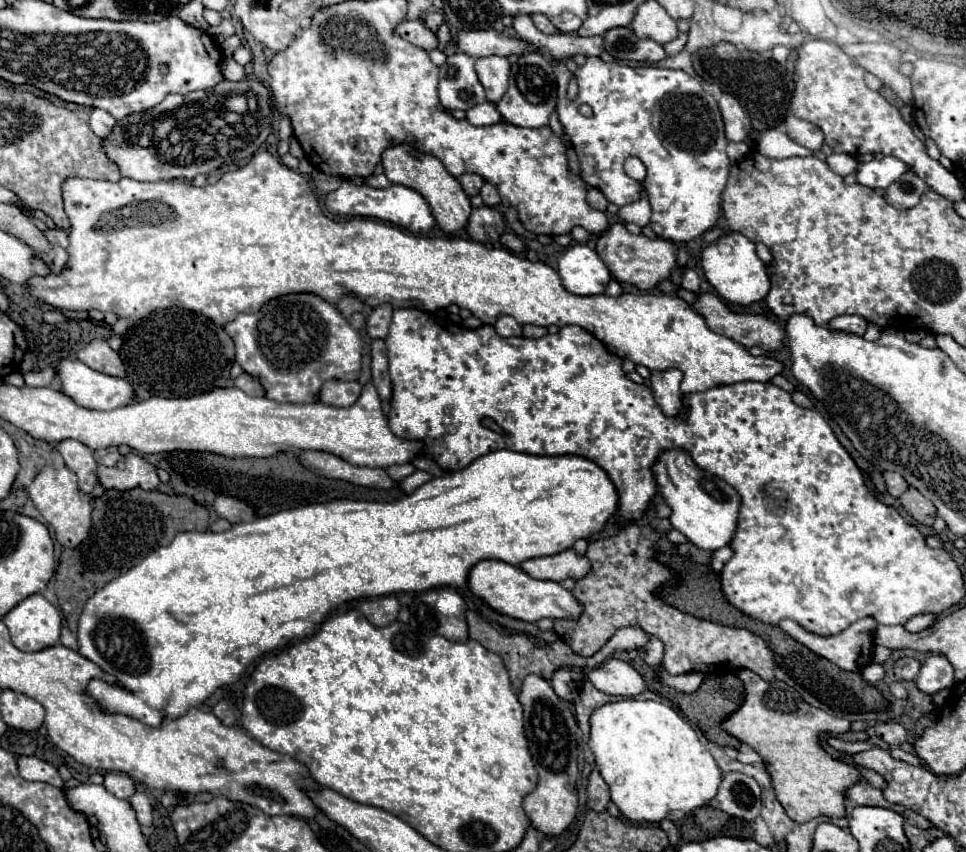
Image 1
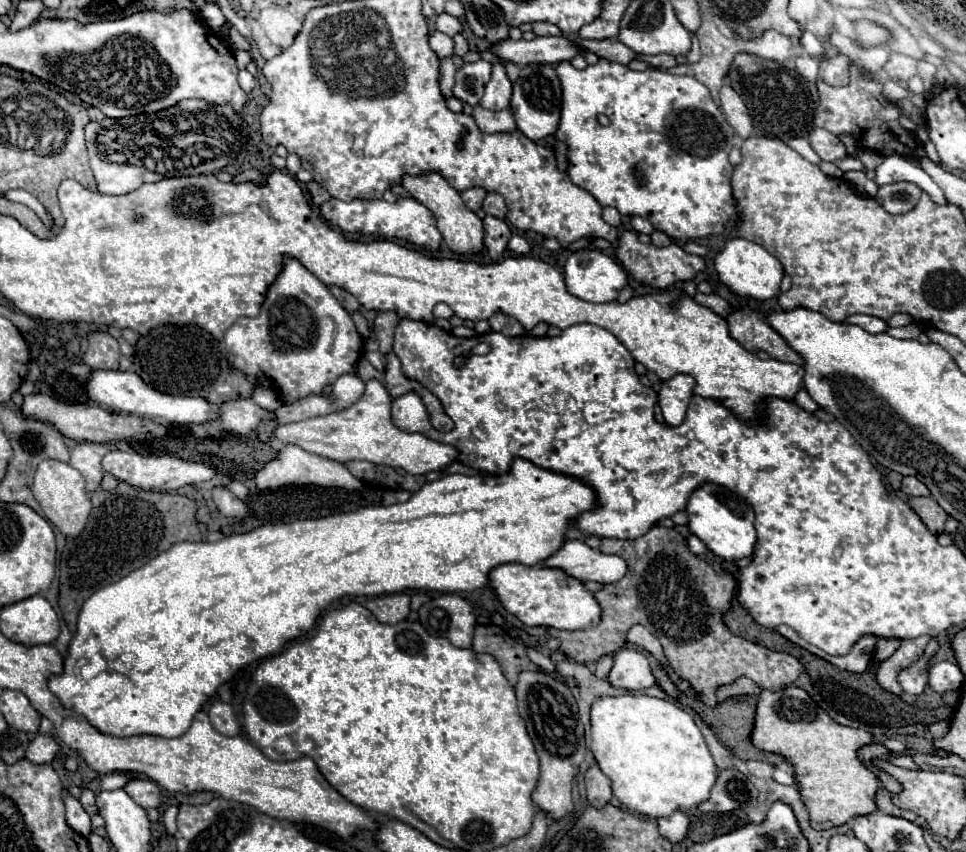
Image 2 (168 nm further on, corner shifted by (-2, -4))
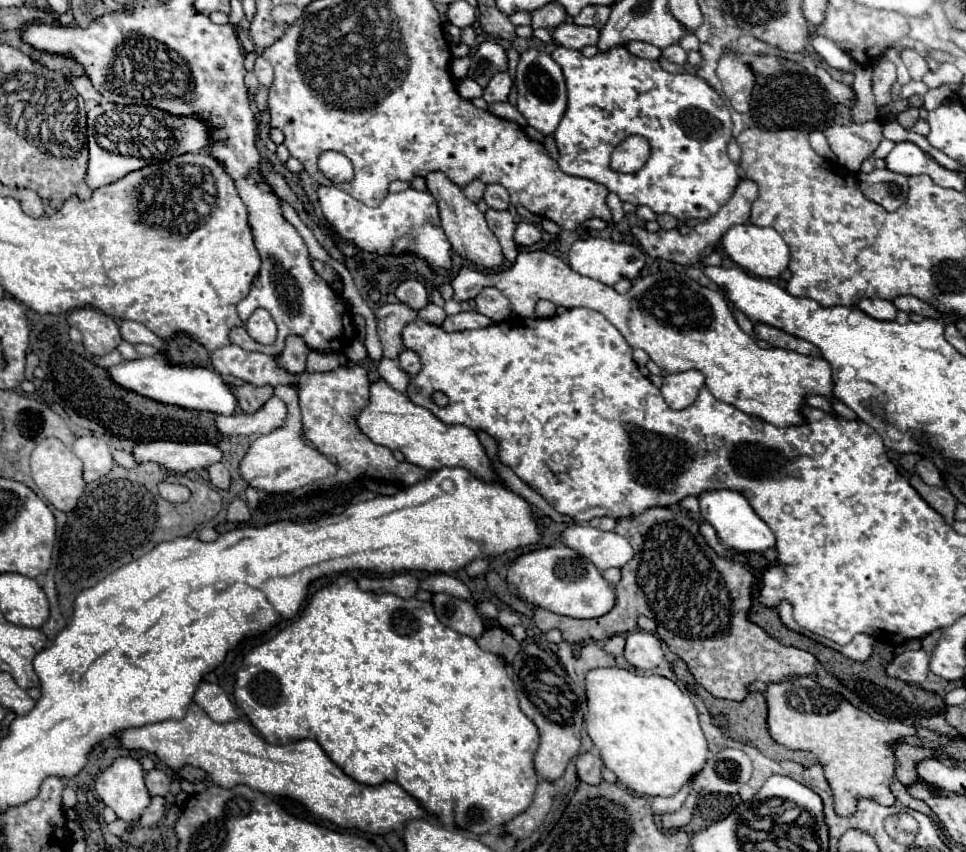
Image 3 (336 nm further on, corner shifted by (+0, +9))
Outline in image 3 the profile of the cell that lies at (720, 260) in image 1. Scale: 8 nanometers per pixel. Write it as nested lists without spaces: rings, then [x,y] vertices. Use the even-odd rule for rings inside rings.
[[[755,224],[731,226],[721,242],[723,242],[725,252],[731,256],[731,260],[753,276],[777,278],[789,264],[789,248],[785,240],[779,236],[779,232],[773,228],[761,228]]]

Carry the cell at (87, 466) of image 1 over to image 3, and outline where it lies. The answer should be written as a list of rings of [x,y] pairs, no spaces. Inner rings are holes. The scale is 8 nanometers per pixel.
[[[83,436],[73,444],[75,456],[83,462],[83,478],[85,482],[93,482],[103,474],[109,474],[113,468],[113,456],[109,446],[97,436]]]

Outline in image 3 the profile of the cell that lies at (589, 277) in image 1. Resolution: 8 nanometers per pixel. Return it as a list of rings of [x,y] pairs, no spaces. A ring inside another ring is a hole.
[[[603,238],[577,240],[569,250],[569,264],[577,274],[599,280],[607,286],[613,286],[621,278],[629,278],[629,280],[637,278],[645,262],[647,262],[647,254],[643,252],[639,244],[625,244],[625,242],[613,242],[613,240],[603,240]]]

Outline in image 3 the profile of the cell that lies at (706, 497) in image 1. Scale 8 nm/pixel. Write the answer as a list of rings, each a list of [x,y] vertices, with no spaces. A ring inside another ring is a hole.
[[[715,490],[699,496],[703,518],[717,530],[719,538],[733,550],[739,552],[765,552],[775,546],[773,530],[755,514],[747,498],[735,490]]]

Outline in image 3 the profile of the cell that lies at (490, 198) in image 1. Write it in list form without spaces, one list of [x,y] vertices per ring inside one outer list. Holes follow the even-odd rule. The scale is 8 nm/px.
[[[489,184],[485,188],[485,198],[483,200],[493,210],[507,210],[507,206],[509,206],[509,192],[501,184]]]

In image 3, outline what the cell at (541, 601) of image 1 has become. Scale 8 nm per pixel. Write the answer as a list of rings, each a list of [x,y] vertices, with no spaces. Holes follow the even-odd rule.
[[[563,544],[521,554],[513,562],[507,580],[517,586],[519,594],[529,604],[571,618],[599,618],[607,614],[617,600],[613,584],[603,578],[597,566]]]

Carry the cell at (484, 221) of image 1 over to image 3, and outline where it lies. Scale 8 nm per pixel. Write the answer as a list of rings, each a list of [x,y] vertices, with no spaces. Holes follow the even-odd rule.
[[[487,210],[485,212],[485,218],[487,218],[487,224],[491,228],[491,232],[497,236],[501,248],[503,248],[503,254],[505,254],[505,260],[509,264],[515,264],[515,258],[517,258],[517,244],[513,240],[513,232],[515,232],[515,220],[513,216],[503,210]]]

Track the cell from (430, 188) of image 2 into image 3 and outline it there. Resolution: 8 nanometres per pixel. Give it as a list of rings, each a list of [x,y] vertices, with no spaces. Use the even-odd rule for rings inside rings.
[[[431,172],[431,174],[425,176],[425,180],[427,180],[427,186],[429,186],[429,192],[433,194],[433,198],[439,204],[441,224],[443,224],[443,230],[445,230],[453,250],[461,258],[465,258],[465,260],[469,260],[477,266],[483,266],[483,268],[489,268],[489,270],[499,268],[503,264],[503,252],[501,252],[501,246],[499,246],[495,234],[489,230],[481,210],[471,200],[467,200],[463,196],[463,190],[457,184],[453,184],[443,172]]]

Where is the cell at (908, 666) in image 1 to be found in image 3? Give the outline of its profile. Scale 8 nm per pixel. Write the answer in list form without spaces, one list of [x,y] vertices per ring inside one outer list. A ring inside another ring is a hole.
[[[935,630],[933,634],[925,636],[921,640],[919,650],[905,650],[893,658],[893,662],[887,666],[887,674],[911,684],[919,684],[927,678],[929,674],[929,658],[935,648],[937,638],[941,636],[941,630]]]

